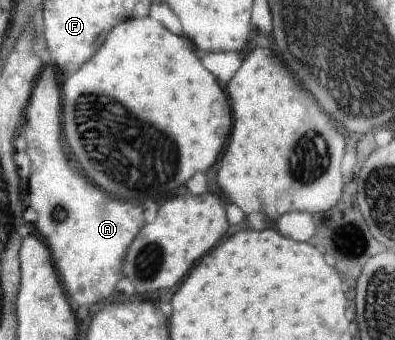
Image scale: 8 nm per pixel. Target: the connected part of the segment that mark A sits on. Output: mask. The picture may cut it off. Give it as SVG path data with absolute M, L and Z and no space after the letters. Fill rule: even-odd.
M43 70L33 84L29 105L23 117L22 134L27 138L27 154L31 158L31 176L29 176L29 200L31 208L37 213L35 234L47 243L51 250L52 264L59 275L65 294L72 306L91 306L109 298L115 292L115 286L123 277L122 267L125 252L129 244L139 234L143 222L143 210L139 206L109 198L107 192L93 186L79 170L69 166L69 158L61 146L61 90L55 78L45 78Z

